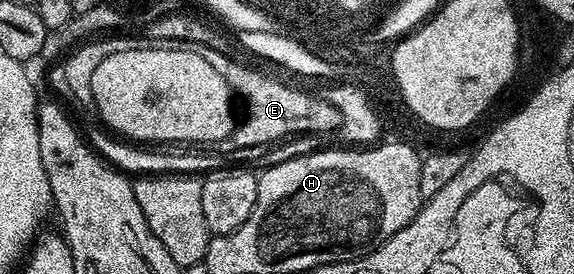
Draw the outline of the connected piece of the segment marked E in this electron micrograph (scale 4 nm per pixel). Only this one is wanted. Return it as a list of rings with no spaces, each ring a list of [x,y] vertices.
[[[190,42],[187,49],[194,51],[194,55],[202,55],[218,75],[222,75],[232,86],[237,94],[240,93],[248,100],[248,118],[237,124],[230,134],[233,141],[240,149],[252,149],[255,145],[268,145],[271,141],[280,141],[291,133],[328,133],[339,130],[342,123],[337,118],[336,112],[318,101],[309,100],[308,97],[300,96],[300,93],[288,92],[288,89],[280,89],[276,84],[276,77],[270,75],[263,77],[261,70],[247,69],[239,65],[234,59],[216,51],[214,47],[203,45],[200,42]]]

